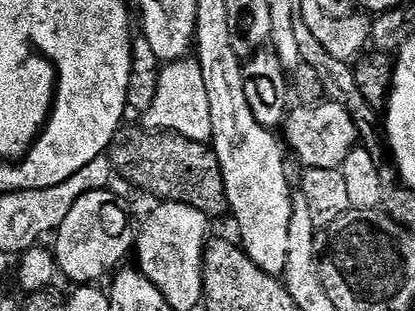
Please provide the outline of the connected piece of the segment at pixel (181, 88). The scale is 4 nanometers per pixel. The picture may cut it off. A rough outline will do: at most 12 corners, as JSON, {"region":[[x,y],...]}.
{"region":[[196,59],[162,68],[141,120],[208,143],[209,99]]}

